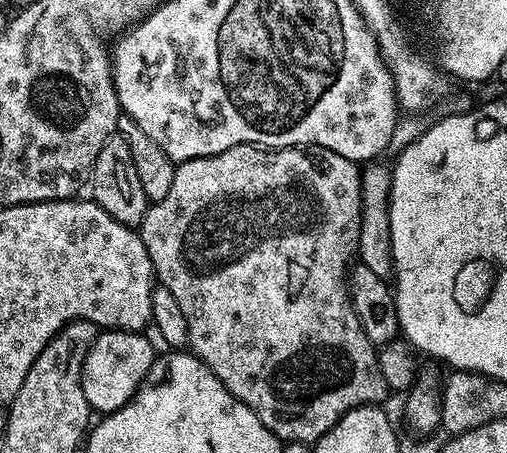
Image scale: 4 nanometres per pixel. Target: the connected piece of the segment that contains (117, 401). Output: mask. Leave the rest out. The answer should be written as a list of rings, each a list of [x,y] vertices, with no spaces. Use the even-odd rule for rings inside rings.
[[[108,329],[95,336],[90,350],[82,364],[82,386],[84,399],[88,399],[95,414],[115,413],[124,403],[130,401],[139,383],[152,365],[156,350],[142,331],[129,329]]]

